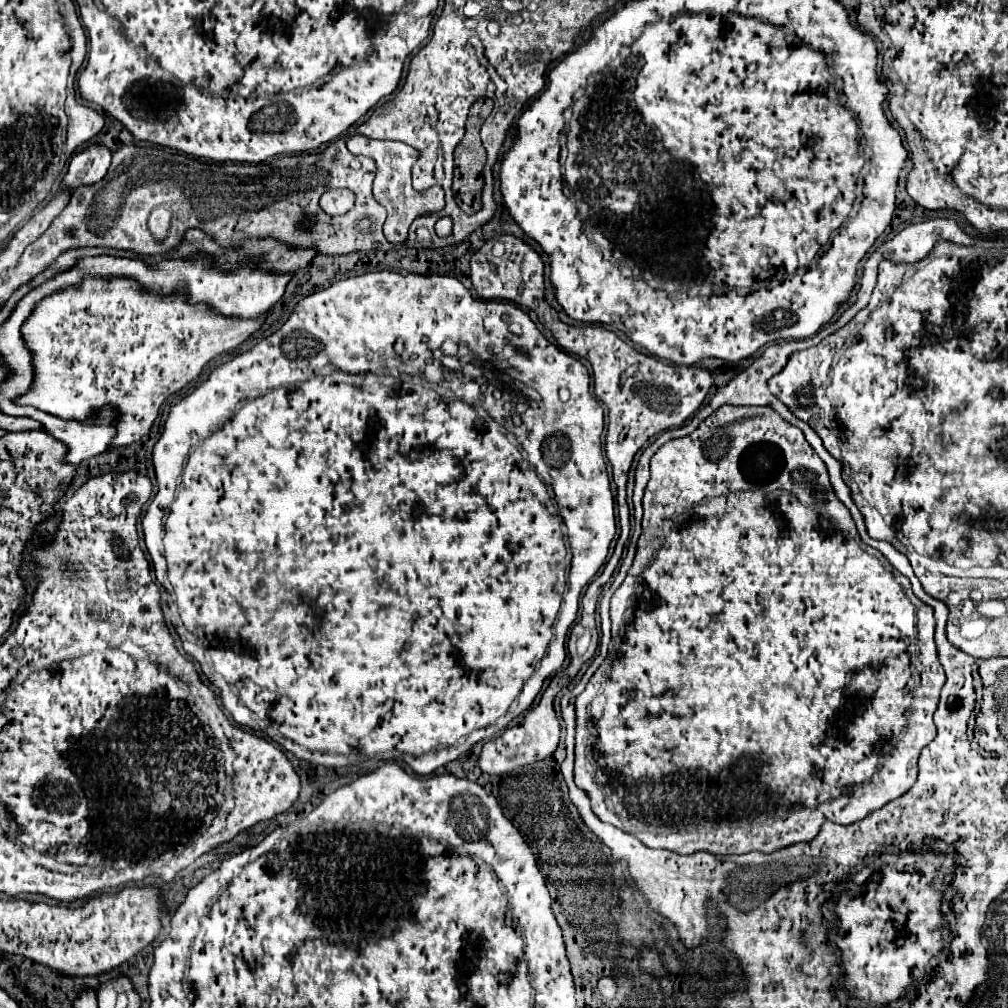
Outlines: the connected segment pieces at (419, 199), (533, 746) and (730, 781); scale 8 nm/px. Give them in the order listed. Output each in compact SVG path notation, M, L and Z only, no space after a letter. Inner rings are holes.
M356 135L348 141L348 149L352 153L362 153L368 157L374 157L376 161L376 179L374 179L374 197L380 205L386 207L388 219L386 219L386 239L390 243L404 243L408 235L408 227L419 214L426 212L438 212L445 206L445 193L439 186L434 186L428 190L418 192L412 186L410 179L410 169L414 161L418 159L418 153L402 143L402 141L372 141L362 135Z
M552 681L550 687L544 691L540 703L524 715L520 725L514 725L514 727L510 727L510 731L504 731L498 739L494 739L494 741L490 739L490 741L484 743L480 759L478 759L480 769L484 773L504 775L504 773L514 771L516 767L546 759L556 751L558 739L560 739L560 723L558 723L558 717L556 717L556 711L554 711L554 697L568 683L570 681Z
M734 405L720 407L716 413L712 413L712 417L706 417L692 435L668 441L660 451L656 451L650 461L650 481L644 493L644 519L642 535L638 539L638 551L628 571L628 577L616 589L612 599L616 601L612 605L612 631L620 629L620 625L624 627L622 631L612 633L608 657L598 667L586 689L580 693L580 697L592 697L584 719L588 721L588 729L592 729L592 751L598 751L600 755L598 759L594 759L596 781L600 781L600 789L604 789L604 793L614 793L612 809L616 811L612 813L616 813L616 817L612 817L612 813L604 809L604 813L600 813L600 821L634 835L650 849L668 849L680 855L696 851L708 851L714 855L742 855L750 851L774 853L780 847L812 841L818 835L822 823L826 821L838 825L856 823L868 813L880 809L884 803L898 799L916 783L918 755L922 747L926 747L936 737L936 725L932 721L932 715L938 707L940 689L944 685L944 671L940 667L934 643L934 610L913 594L907 577L901 573L897 577L894 575L892 567L880 557L880 553L876 553L876 549L864 545L858 535L850 535L850 529L856 529L854 521L848 509L840 505L838 497L834 495L828 475L820 473L820 463L820 457L816 457L802 431L786 423L774 409ZM671 515L678 515L672 521L672 531L668 530L668 519L671 519ZM732 757L756 757L756 761L750 761L750 765L736 765L746 761L732 761Z

